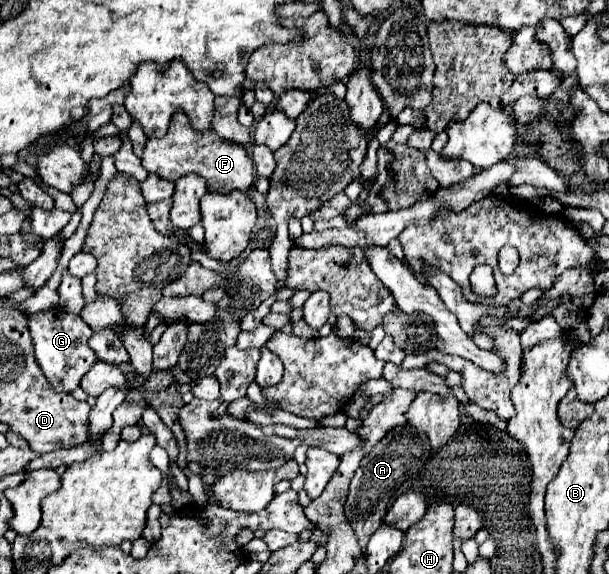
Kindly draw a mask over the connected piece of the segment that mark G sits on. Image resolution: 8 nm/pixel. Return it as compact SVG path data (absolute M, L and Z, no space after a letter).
M47 310L47 312L29 314L29 330L31 330L33 346L35 346L35 360L41 366L53 390L71 394L75 388L79 388L83 374L89 372L93 362L97 362L95 354L87 346L87 340L93 330L77 314L69 314L63 310Z

